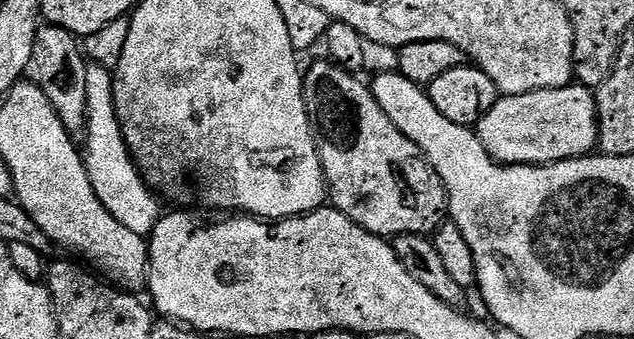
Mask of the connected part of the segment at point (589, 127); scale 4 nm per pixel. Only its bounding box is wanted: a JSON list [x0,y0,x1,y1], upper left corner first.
[477,84,599,166]

